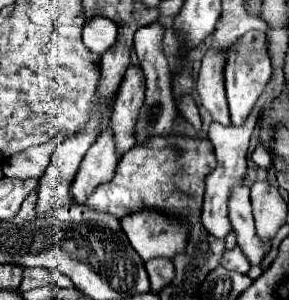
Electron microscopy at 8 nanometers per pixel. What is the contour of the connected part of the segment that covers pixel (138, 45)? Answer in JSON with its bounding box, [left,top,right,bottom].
[134,22,178,146]

